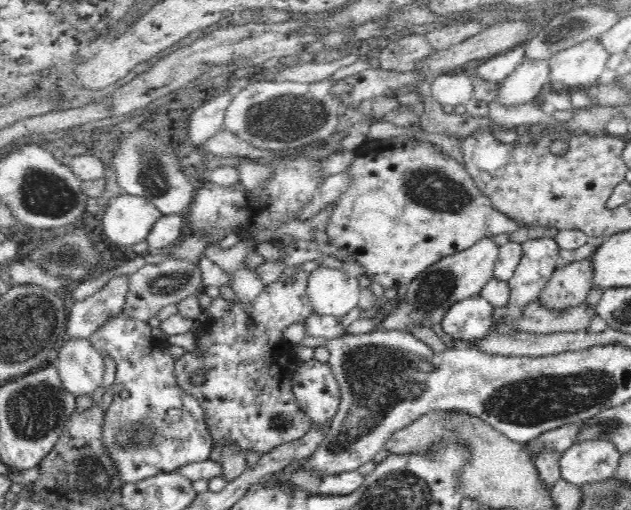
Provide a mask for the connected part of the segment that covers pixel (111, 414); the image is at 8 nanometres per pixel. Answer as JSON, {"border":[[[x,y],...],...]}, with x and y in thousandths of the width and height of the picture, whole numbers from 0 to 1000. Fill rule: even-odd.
{"border":[[[195,614],[173,624],[141,663],[163,702],[174,698],[185,718],[181,753],[176,757],[181,782],[168,810],[162,835],[162,869],[177,898],[184,924],[197,949],[220,945],[241,933],[281,924],[287,914],[331,900],[338,865],[325,827],[322,798],[307,776],[290,769],[276,729],[277,704],[265,684],[263,667],[239,657],[231,631]]]}

